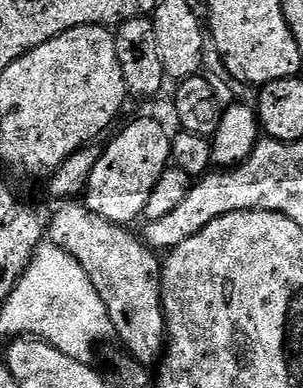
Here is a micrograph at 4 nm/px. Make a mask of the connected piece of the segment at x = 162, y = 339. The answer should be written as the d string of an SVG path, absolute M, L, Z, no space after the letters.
M70 200L58 210L58 214L50 214L48 218L48 238L55 246L59 246L62 250L67 250L84 268L84 272L88 272L88 280L92 280L92 288L96 288L96 292L100 292L100 300L104 300L104 308L108 308L108 316L110 322L114 325L114 334L123 342L125 353L136 359L138 363L147 368L154 368L159 365L160 359L166 349L166 317L164 316L164 308L162 307L162 268L164 265L163 259L159 257L154 250L146 245L141 237L136 233L133 234L133 229L127 228L125 225L108 220L104 216L100 216L96 212L92 212L86 207L85 201Z

